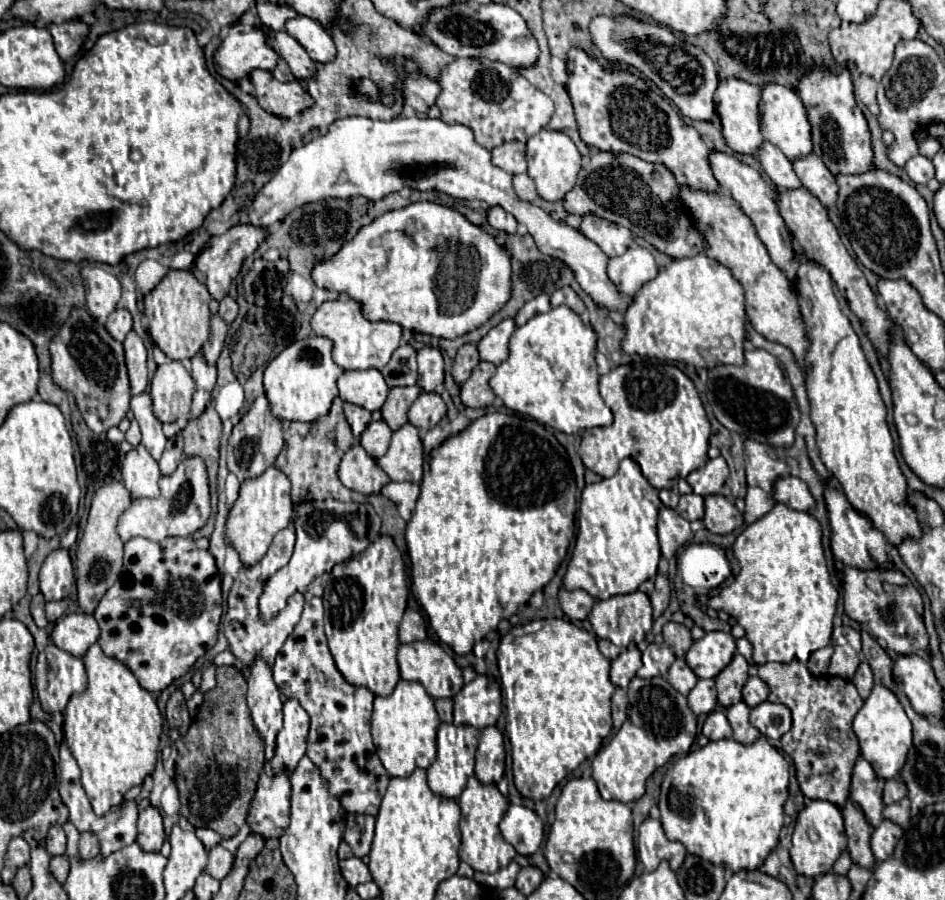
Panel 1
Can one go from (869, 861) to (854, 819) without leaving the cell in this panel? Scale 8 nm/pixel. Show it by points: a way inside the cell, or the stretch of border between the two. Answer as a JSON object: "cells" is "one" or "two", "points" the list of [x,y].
{"cells":"one","points":[[862,840]]}

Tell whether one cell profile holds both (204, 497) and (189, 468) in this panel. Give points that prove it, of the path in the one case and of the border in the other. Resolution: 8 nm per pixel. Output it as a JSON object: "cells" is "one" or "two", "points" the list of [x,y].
{"cells":"one","points":[[198,466]]}

